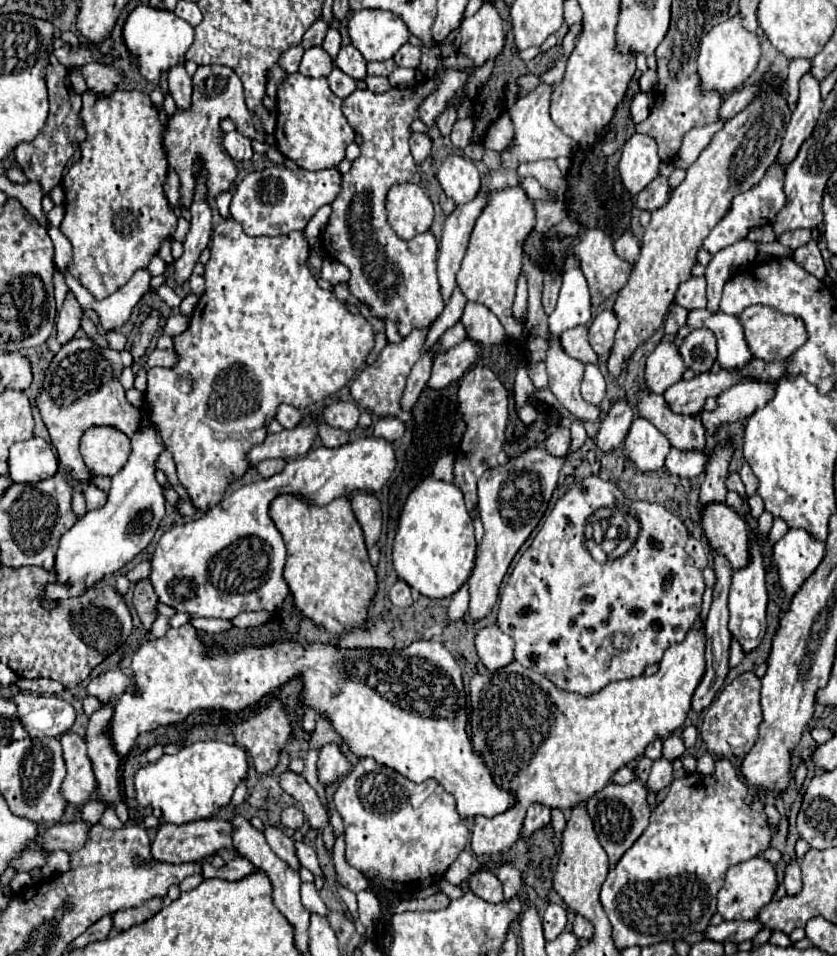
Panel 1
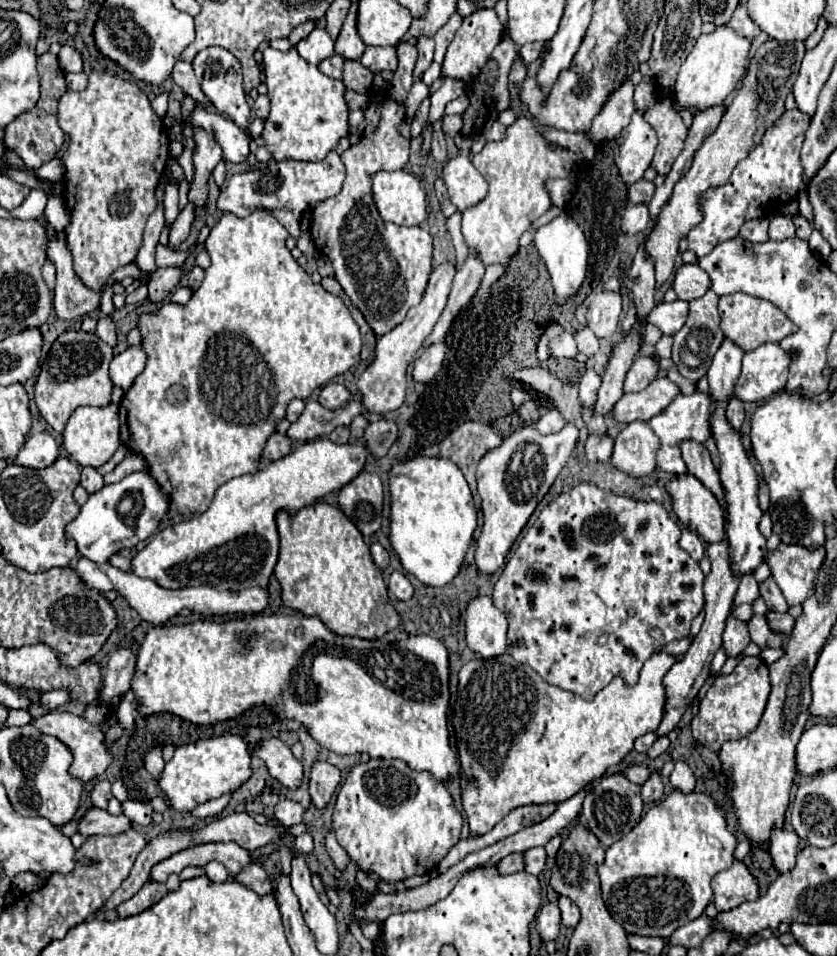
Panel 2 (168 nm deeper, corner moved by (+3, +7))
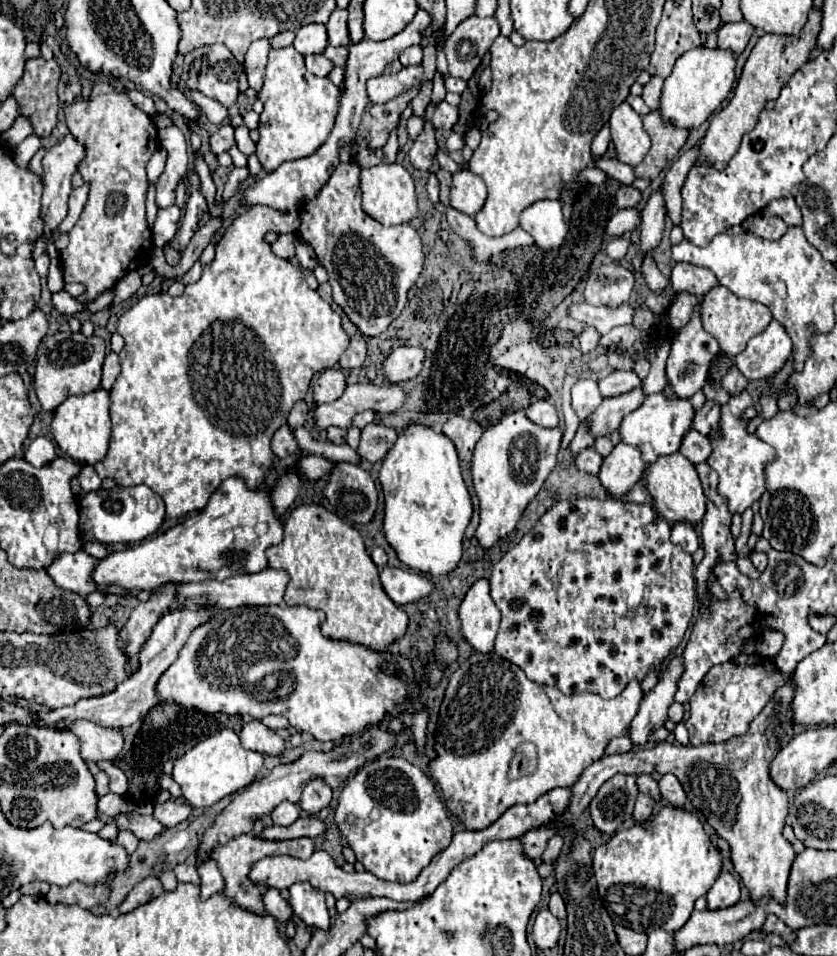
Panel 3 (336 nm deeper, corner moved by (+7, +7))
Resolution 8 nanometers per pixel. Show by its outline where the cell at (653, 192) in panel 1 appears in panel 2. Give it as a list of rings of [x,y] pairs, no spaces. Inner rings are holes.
[[[637,180],[629,186],[629,200],[633,204],[649,204],[655,194],[655,184],[649,180]]]

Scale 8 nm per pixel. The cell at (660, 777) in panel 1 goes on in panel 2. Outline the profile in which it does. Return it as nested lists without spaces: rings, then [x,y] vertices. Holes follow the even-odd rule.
[[[651,772],[647,782],[641,786],[641,796],[647,804],[653,804],[663,798],[663,778],[659,772]]]

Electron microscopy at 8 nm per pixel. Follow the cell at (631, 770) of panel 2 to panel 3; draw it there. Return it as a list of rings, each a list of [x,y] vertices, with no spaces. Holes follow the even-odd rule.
[[[639,774],[637,778],[637,784],[639,784],[639,792],[643,794],[649,794],[653,800],[661,800],[661,792],[659,792],[659,786],[657,782],[649,776],[649,774]]]

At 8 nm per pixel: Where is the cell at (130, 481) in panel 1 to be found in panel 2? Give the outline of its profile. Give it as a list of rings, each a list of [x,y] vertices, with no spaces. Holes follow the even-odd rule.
[[[143,470],[143,472],[133,472],[125,476],[117,484],[107,484],[103,490],[95,492],[89,496],[89,500],[81,506],[81,512],[65,526],[67,538],[75,542],[77,550],[81,556],[105,564],[113,554],[125,548],[133,548],[139,542],[147,540],[159,526],[159,520],[169,508],[169,498],[161,490],[161,486],[153,480],[153,476]],[[131,494],[133,508],[129,514],[119,514],[119,502]]]

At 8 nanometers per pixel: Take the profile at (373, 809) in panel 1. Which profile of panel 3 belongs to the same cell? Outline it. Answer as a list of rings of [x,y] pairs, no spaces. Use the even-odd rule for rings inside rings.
[[[379,756],[345,784],[335,822],[365,870],[381,880],[413,882],[431,858],[451,844],[453,826],[435,784],[411,762]]]

